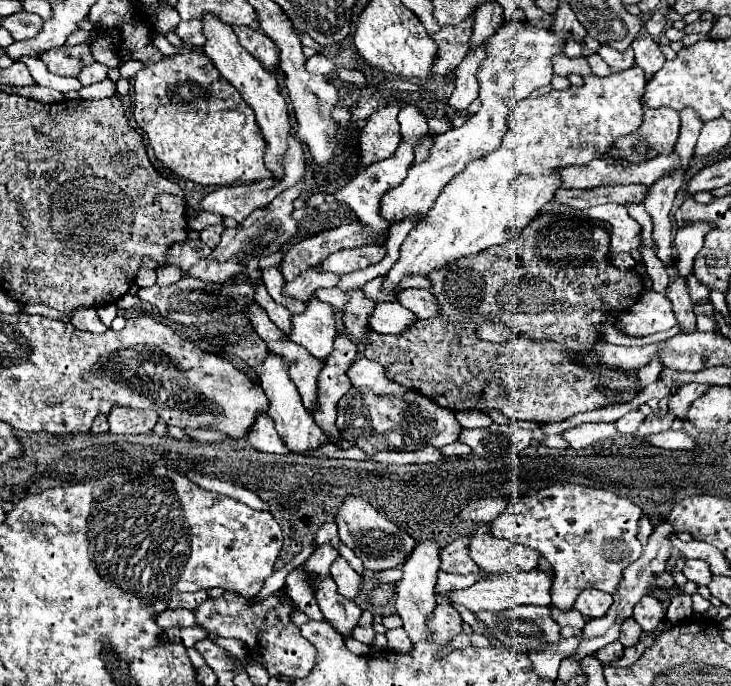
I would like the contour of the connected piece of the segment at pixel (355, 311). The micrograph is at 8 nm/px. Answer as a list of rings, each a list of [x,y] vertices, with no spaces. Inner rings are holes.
[[[348,289],[344,291],[350,299],[342,309],[342,323],[344,323],[344,333],[348,337],[354,337],[360,345],[369,345],[368,333],[370,333],[370,315],[376,307],[372,299],[366,297],[362,289]]]

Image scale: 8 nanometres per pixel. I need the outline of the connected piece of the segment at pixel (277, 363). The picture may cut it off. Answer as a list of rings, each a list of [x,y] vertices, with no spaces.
[[[268,353],[268,357],[262,363],[262,371],[260,371],[260,385],[268,397],[268,403],[270,403],[268,413],[274,419],[276,431],[286,441],[286,445],[292,453],[302,453],[306,449],[316,449],[316,447],[324,445],[326,439],[322,437],[322,431],[318,429],[318,425],[314,423],[314,419],[306,411],[306,407],[302,405],[302,397],[300,397],[298,389],[294,387],[292,379],[288,377],[288,367],[290,367],[290,363],[284,357],[280,357],[278,353]]]

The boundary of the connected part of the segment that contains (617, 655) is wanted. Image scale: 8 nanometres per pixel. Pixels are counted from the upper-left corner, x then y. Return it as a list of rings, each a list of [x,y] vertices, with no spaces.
[[[614,641],[602,649],[598,649],[598,653],[594,653],[602,663],[612,663],[624,657],[624,645],[620,645],[620,641]]]

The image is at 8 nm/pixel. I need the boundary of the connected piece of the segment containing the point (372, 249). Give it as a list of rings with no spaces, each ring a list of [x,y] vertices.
[[[364,245],[364,247],[354,247],[354,249],[344,249],[334,255],[330,255],[326,261],[322,261],[322,267],[336,271],[340,275],[356,271],[356,269],[366,269],[368,265],[374,265],[386,257],[386,245]]]

